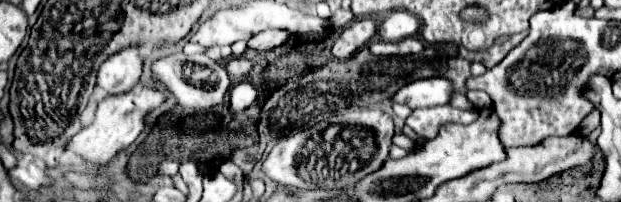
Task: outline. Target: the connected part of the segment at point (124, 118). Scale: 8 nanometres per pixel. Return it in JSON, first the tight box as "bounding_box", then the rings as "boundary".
{"bounding_box":[67,82,167,166],"boundary":[[[139,82],[133,90],[129,92],[123,92],[123,94],[111,94],[111,96],[105,96],[101,102],[99,102],[99,108],[97,108],[97,114],[93,118],[93,122],[83,128],[67,146],[67,150],[73,150],[77,154],[81,154],[89,164],[95,164],[95,166],[107,166],[107,162],[117,154],[121,152],[123,148],[127,148],[139,134],[141,130],[145,128],[145,120],[147,116],[159,108],[163,102],[167,100],[165,92],[147,84],[147,82]]]}

